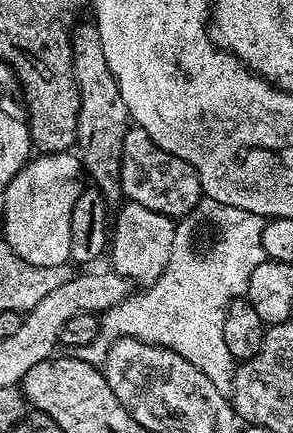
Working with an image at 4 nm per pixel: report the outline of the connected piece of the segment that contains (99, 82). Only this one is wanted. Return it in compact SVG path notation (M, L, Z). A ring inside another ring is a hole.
M76 24L71 35L71 51L75 54L75 81L79 85L79 114L77 115L77 156L83 162L84 174L94 188L103 192L109 203L124 200L123 188L119 186L121 171L121 147L129 128L125 99L117 87L117 79L105 63L101 47L101 35L94 24Z

